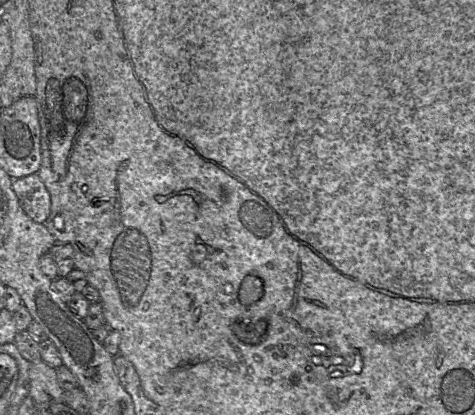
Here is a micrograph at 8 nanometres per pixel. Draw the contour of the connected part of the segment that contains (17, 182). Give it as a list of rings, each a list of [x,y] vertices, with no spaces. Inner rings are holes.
[[[38,173],[13,179],[12,188],[24,212],[35,222],[44,223],[51,208],[51,196]]]

